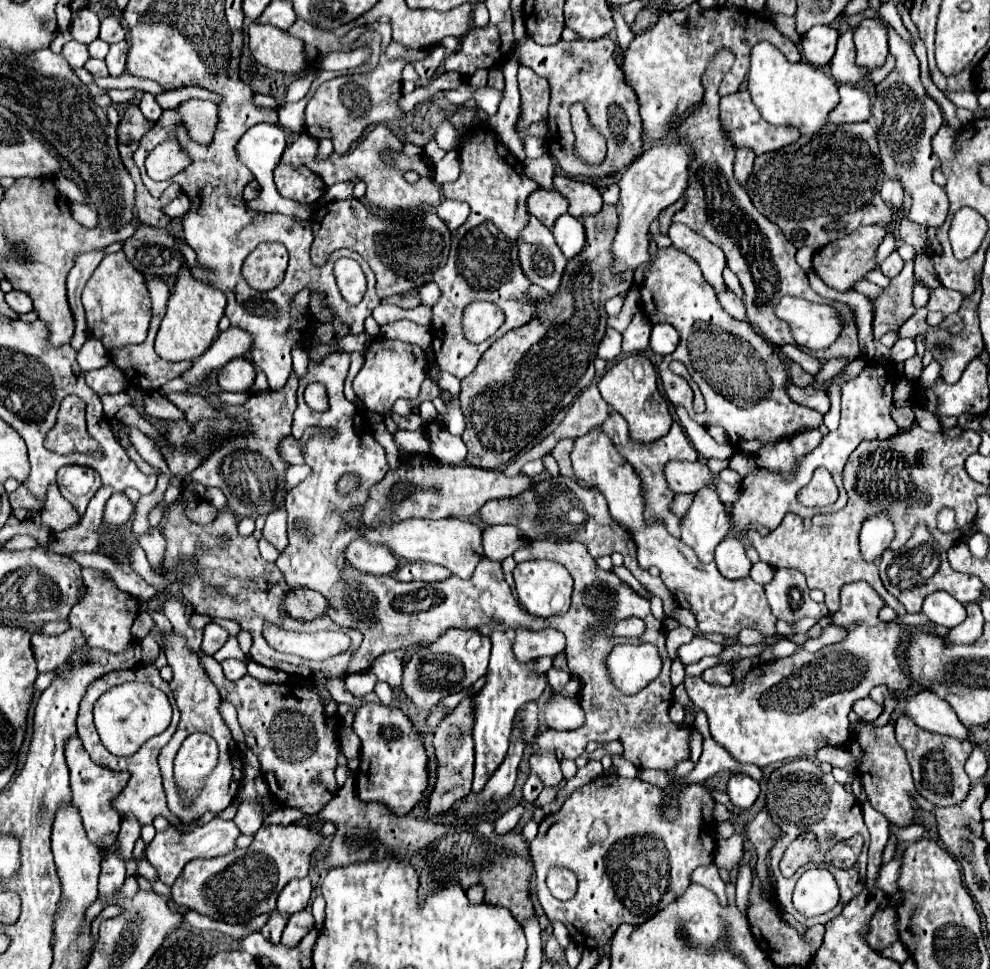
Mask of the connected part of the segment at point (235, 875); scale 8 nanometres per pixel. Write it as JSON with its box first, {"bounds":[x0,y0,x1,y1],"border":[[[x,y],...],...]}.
{"bounds":[172,824,322,924],"border":[[[300,824],[262,826],[254,834],[254,842],[226,856],[210,860],[192,860],[172,886],[176,904],[186,906],[218,922],[244,924],[258,914],[274,912],[276,898],[292,878],[304,878],[310,868],[310,856],[320,846],[322,838],[316,830]]]}

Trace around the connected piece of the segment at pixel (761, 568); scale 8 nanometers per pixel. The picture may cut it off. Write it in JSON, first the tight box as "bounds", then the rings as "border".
{"bounds":[749,561,774,585],"border":[[[759,561],[753,564],[749,575],[755,582],[765,585],[772,580],[774,569],[770,565]]]}

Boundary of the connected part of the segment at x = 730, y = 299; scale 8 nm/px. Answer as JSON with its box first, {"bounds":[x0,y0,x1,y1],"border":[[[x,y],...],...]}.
{"bounds":[718,288,744,320],"border":[[[726,288],[726,292],[720,292],[720,294],[718,294],[718,302],[720,302],[736,320],[744,320],[744,304],[742,304],[742,300],[740,300],[730,288]]]}

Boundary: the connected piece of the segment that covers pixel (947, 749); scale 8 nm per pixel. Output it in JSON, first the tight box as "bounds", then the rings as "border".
{"bounds":[896,714,972,808],"border":[[[904,714],[898,716],[896,740],[906,752],[908,764],[912,768],[914,784],[916,784],[916,790],[920,796],[930,800],[938,808],[952,806],[952,804],[958,804],[960,800],[964,800],[964,796],[968,794],[968,788],[970,788],[970,780],[964,772],[964,764],[972,752],[970,742],[966,742],[966,740],[960,742],[956,738],[950,738],[950,736],[922,730]]]}

